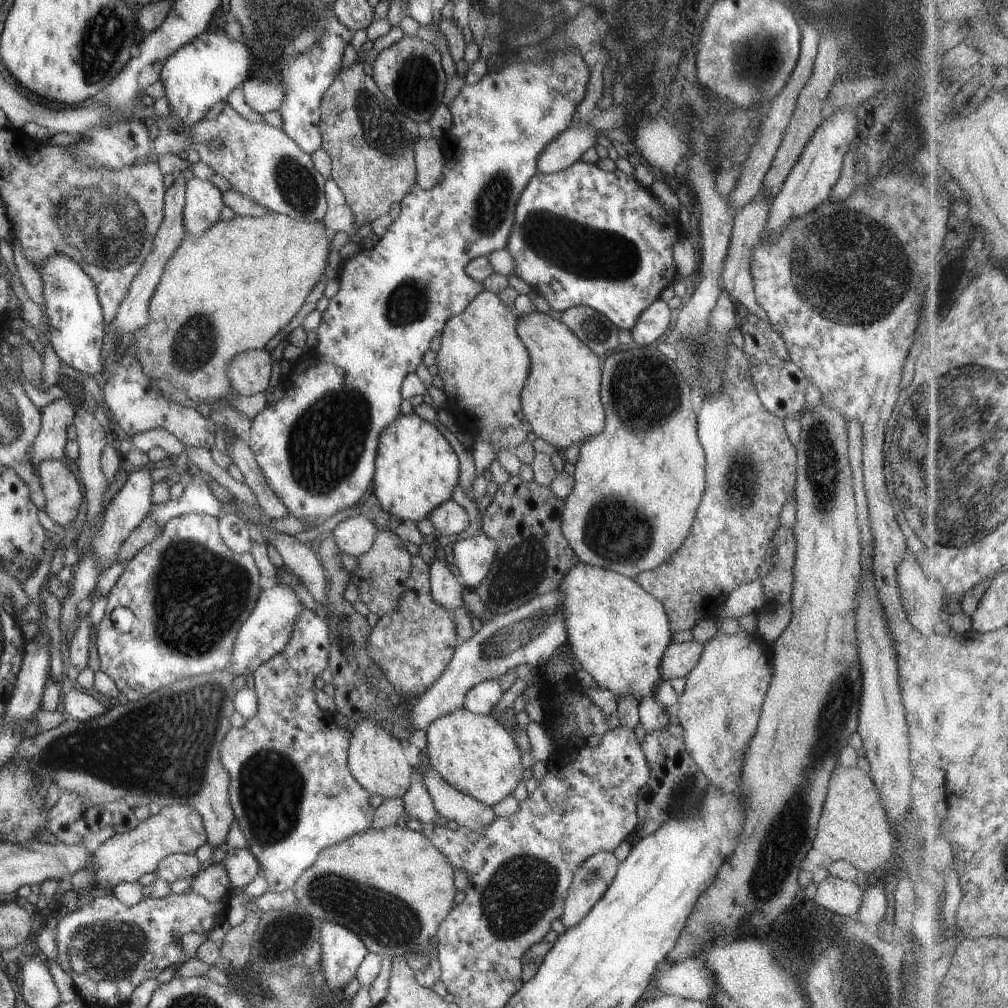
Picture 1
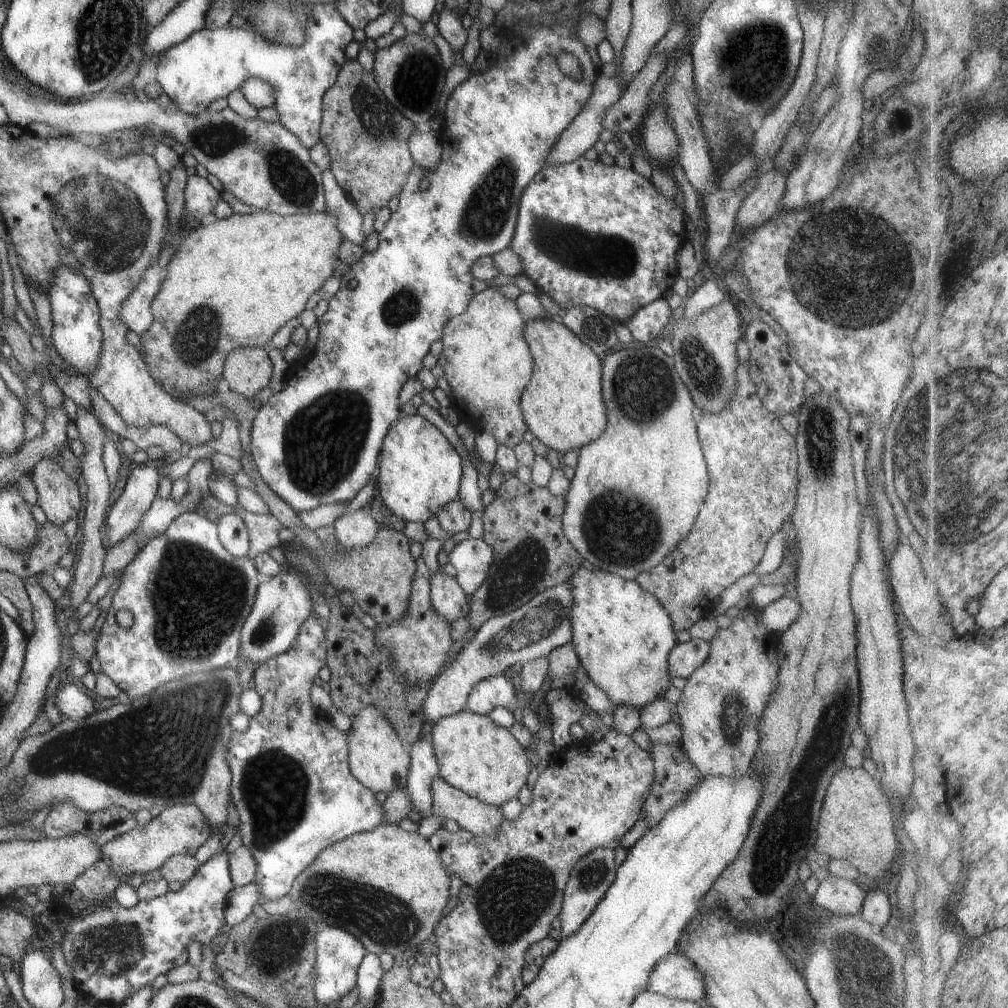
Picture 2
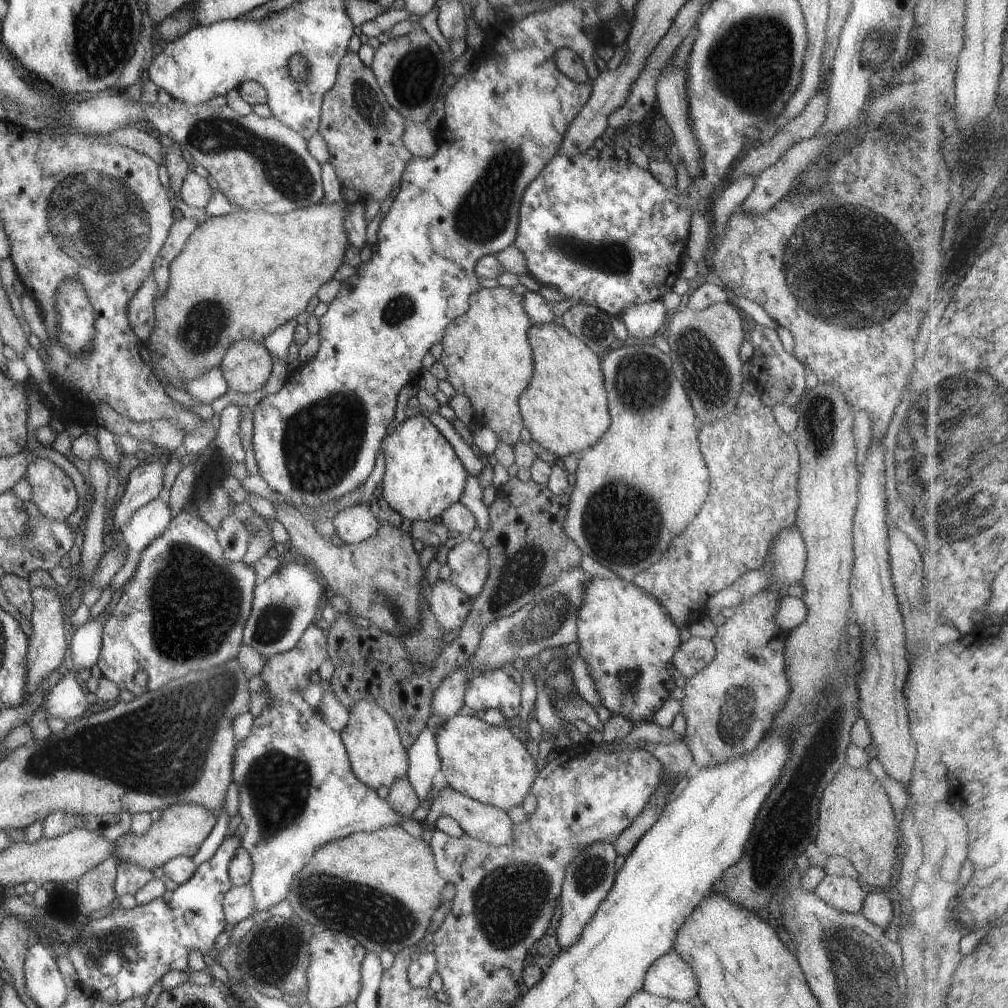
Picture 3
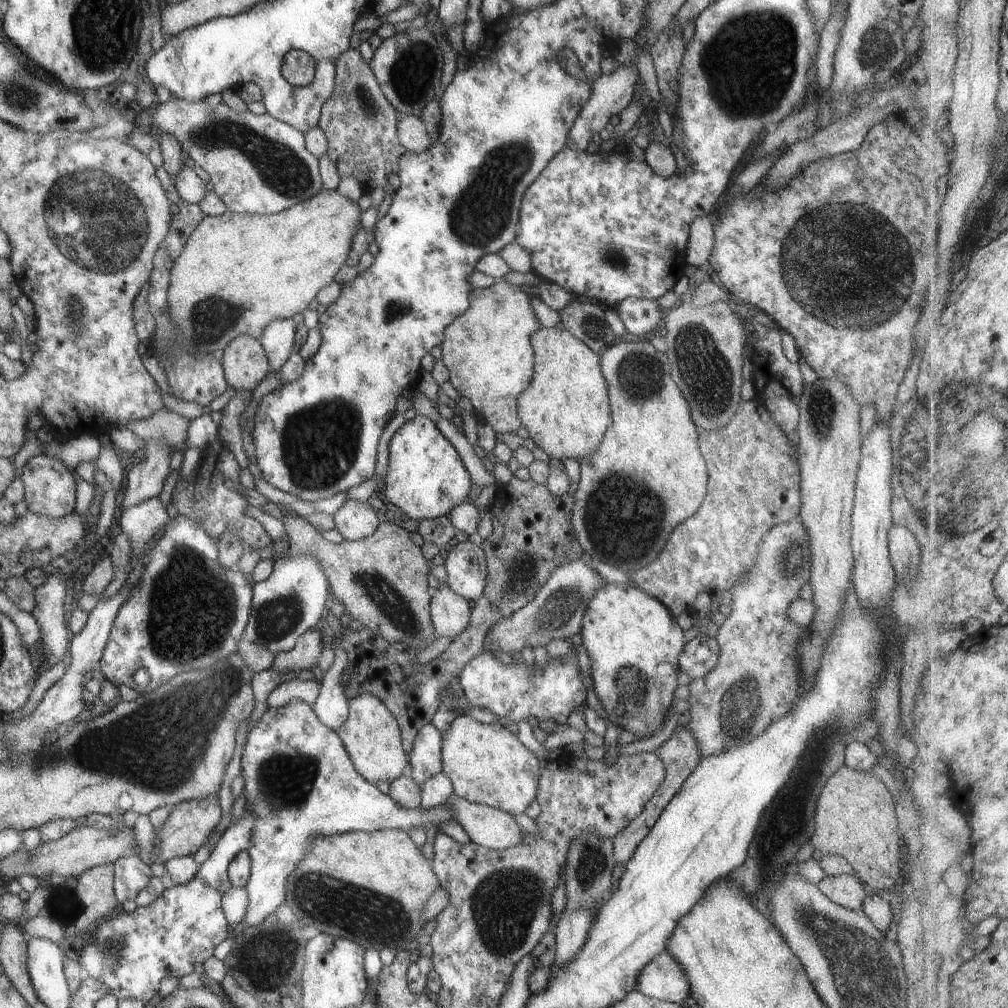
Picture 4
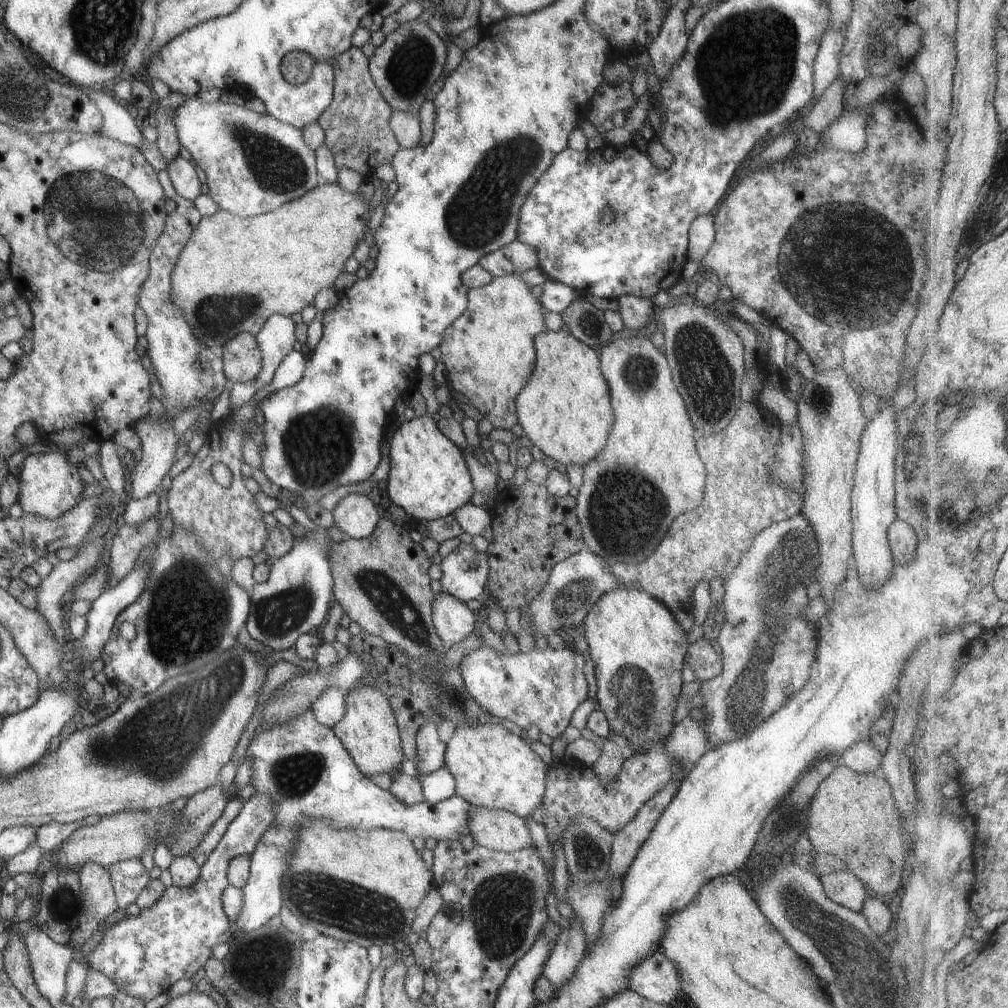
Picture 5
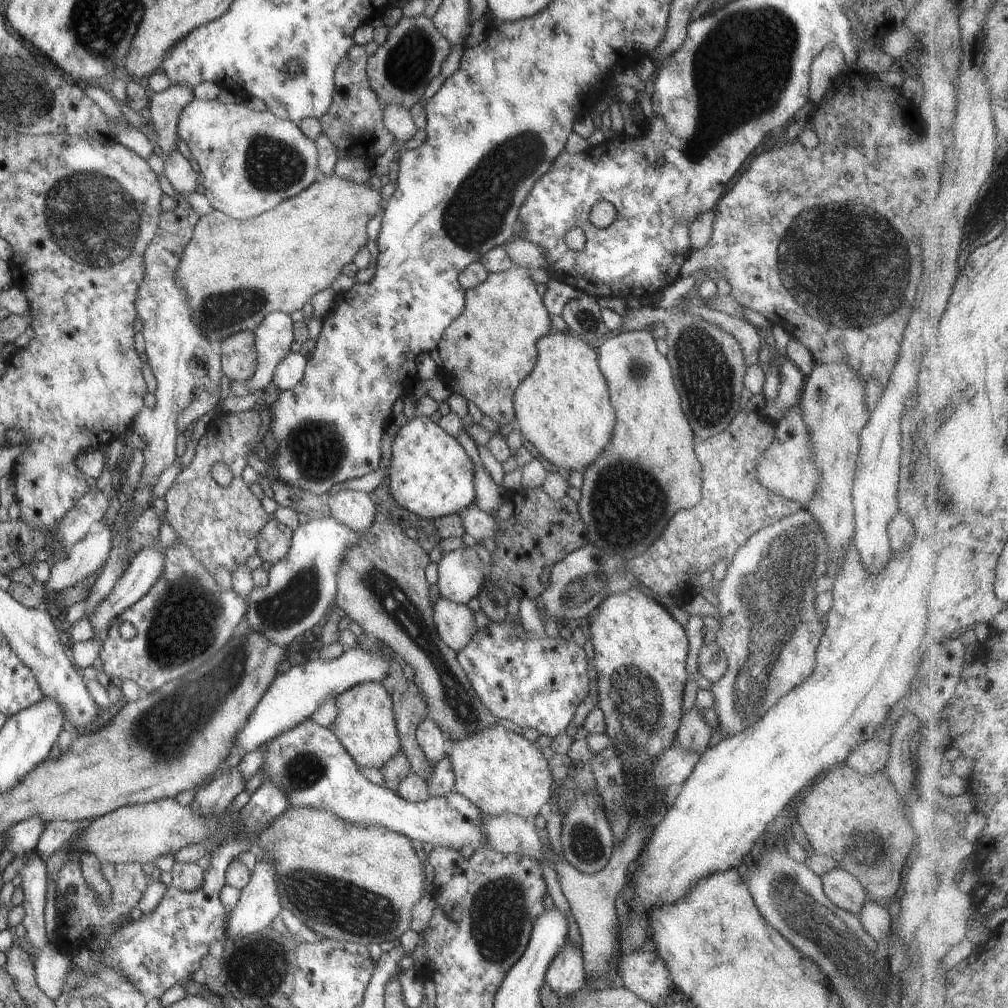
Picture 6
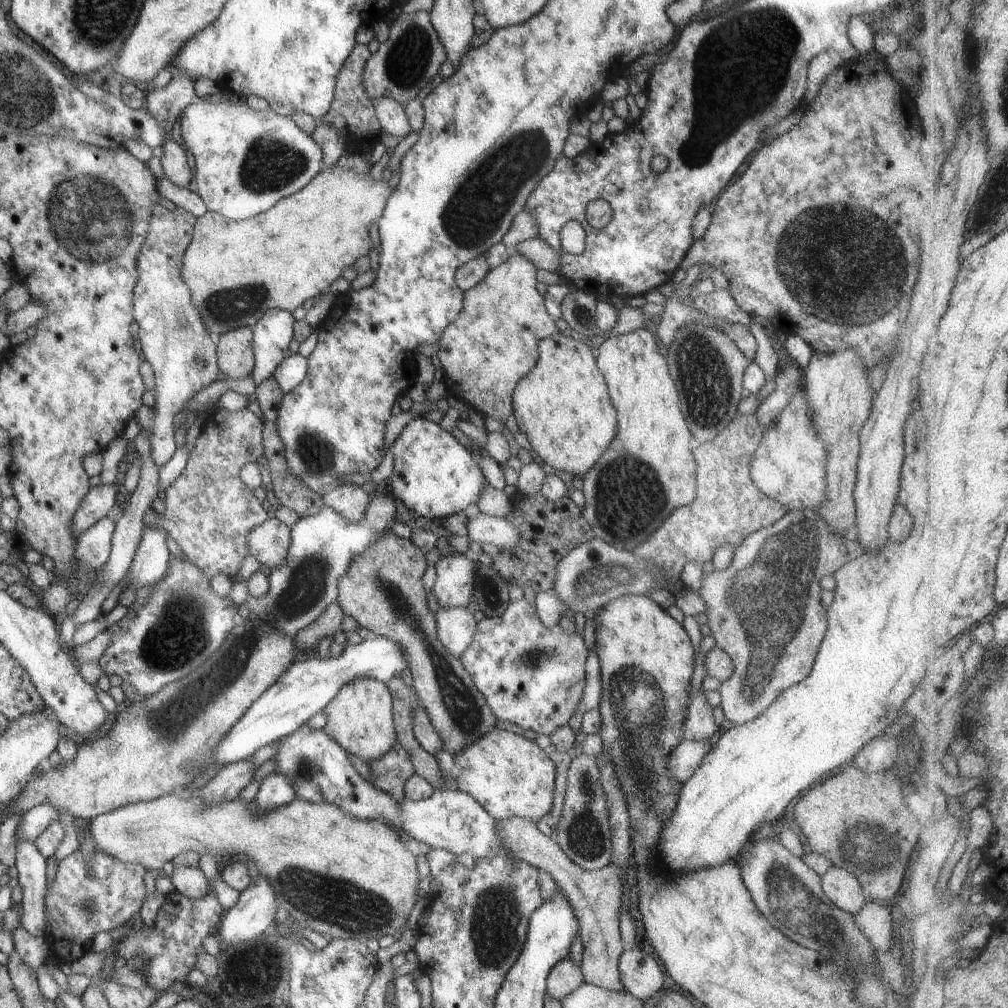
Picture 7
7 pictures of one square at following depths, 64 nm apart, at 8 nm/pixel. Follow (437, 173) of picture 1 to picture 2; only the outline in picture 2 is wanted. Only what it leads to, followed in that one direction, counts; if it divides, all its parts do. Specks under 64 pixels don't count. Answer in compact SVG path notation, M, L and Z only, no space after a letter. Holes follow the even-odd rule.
M415 130L409 138L413 159L424 170L433 171L440 162L443 150L439 137L439 133L434 130L427 133Z

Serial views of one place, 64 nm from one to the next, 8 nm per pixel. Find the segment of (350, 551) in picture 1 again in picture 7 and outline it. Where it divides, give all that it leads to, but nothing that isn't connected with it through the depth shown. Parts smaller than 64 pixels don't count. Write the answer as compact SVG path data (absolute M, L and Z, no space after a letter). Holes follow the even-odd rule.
M352 483L335 484L322 497L325 504L333 508L340 516L354 522L364 518L369 505L369 492Z

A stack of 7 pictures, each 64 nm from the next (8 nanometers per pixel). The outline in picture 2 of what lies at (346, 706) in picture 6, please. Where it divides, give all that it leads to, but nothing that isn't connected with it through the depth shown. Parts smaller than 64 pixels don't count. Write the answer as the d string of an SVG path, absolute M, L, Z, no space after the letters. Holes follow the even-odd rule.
M362 707L353 717L351 729L346 731L349 767L352 774L370 790L387 792L407 788L411 756L393 726L377 707Z

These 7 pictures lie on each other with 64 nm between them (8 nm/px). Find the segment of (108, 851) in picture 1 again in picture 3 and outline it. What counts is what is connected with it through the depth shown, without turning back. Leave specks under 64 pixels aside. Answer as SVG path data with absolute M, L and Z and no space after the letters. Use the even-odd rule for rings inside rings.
M196 803L173 805L164 810L160 820L154 821L143 836L133 833L122 836L119 846L115 846L113 857L116 858L117 864L118 860L128 861L151 871L178 855L193 857L214 828L217 818L214 813Z

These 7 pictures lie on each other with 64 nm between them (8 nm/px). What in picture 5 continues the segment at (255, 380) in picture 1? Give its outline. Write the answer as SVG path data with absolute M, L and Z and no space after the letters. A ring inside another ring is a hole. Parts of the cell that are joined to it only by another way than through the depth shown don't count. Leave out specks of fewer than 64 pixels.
M242 331L223 345L223 371L229 384L251 383L262 368L262 353L253 333Z

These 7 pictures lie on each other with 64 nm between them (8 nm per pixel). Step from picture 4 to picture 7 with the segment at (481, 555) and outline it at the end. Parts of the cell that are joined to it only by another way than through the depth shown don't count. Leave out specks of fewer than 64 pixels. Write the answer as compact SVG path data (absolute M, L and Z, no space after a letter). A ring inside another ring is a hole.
M471 552L452 553L439 558L436 563L437 578L433 586L433 591L438 599L440 607L467 607L474 592L474 579L476 568L480 562L476 562L477 557Z

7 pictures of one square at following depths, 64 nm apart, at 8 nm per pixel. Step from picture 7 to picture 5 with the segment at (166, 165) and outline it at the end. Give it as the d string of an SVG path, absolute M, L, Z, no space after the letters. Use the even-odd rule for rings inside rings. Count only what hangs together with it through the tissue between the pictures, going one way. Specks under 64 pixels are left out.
M178 156L171 163L168 163L166 171L180 196L193 201L201 195L202 183L200 183L195 167L192 166L190 161Z

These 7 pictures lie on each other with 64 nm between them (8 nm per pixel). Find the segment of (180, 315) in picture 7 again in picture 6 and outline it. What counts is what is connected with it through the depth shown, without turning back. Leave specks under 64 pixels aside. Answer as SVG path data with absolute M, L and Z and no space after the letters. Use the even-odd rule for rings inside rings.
M178 200L174 210L162 211L157 233L145 250L145 275L137 290L135 307L137 317L143 322L140 333L144 337L148 363L157 380L157 402L153 411L140 411L132 426L134 434L146 442L143 450L145 463L138 485L140 487L153 487L164 469L177 459L176 438L180 430L176 421L180 414L201 392L210 390L213 393L221 388L221 354L212 350L211 342L194 322L185 290L177 285L175 279L183 248L192 238L199 218L187 200Z

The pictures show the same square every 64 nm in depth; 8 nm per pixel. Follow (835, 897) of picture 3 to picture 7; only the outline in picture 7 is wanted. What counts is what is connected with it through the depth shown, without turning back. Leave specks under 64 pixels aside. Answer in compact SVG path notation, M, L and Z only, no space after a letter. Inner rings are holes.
M830 867L821 876L823 891L838 907L854 916L867 902L861 882L842 867Z

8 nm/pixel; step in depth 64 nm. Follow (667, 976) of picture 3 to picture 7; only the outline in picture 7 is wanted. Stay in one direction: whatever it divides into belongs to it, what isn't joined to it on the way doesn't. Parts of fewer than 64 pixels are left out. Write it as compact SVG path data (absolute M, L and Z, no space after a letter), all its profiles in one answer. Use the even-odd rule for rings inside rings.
M644 950L623 951L619 973L624 990L643 1002L664 992L666 976L658 962Z

